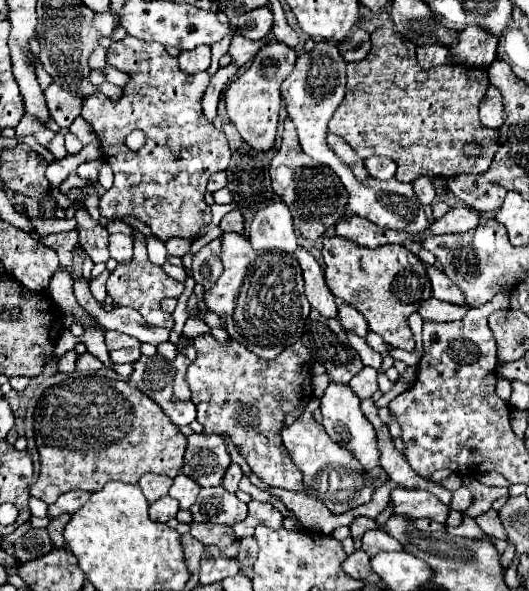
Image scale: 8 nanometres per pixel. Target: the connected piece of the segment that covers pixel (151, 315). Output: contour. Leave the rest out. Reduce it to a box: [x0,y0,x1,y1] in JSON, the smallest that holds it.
[107,233,185,329]

